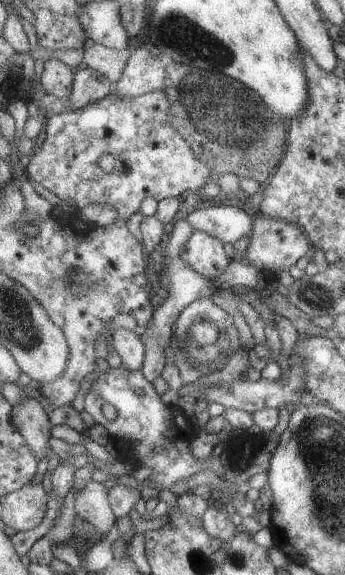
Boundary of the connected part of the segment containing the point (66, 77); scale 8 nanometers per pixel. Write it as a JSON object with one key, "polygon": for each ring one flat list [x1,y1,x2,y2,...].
{"polygon":[[48,60,41,74,41,85,46,94,56,96,58,99,69,98,75,84,75,72,76,70,60,60]]}

